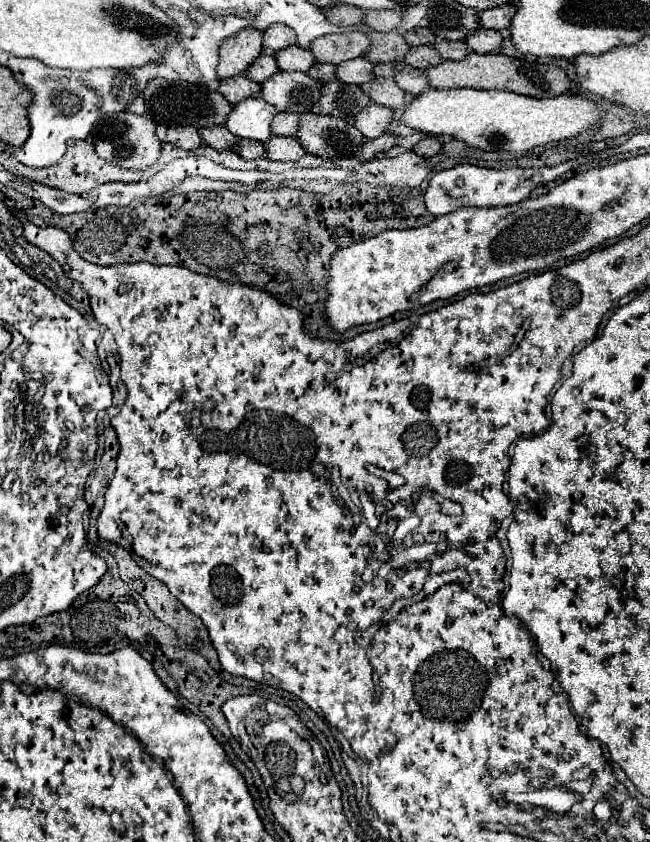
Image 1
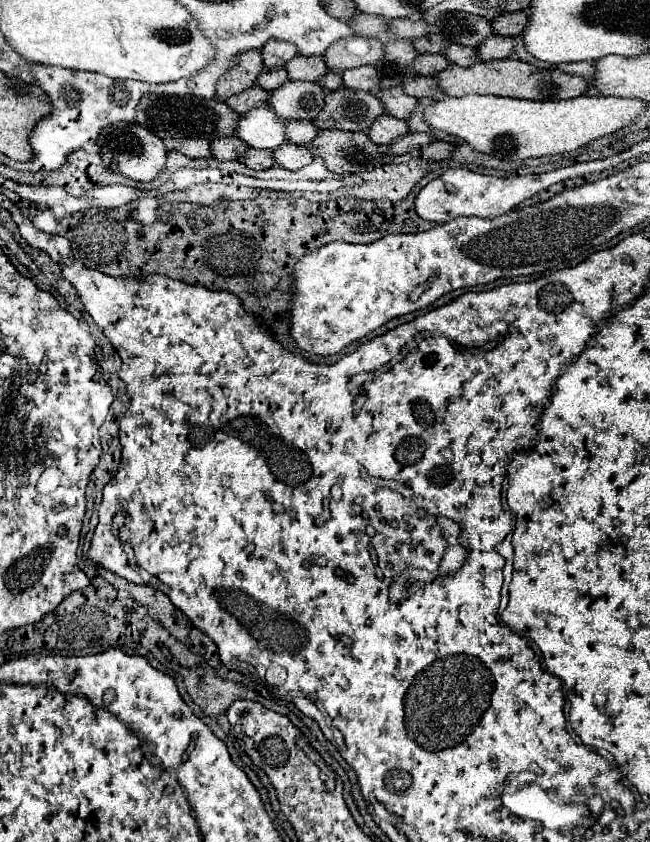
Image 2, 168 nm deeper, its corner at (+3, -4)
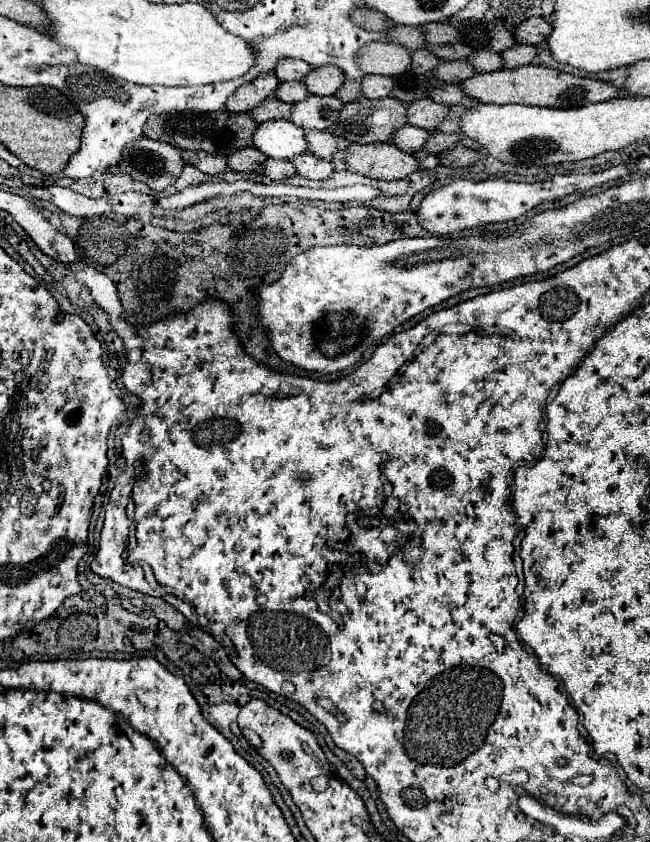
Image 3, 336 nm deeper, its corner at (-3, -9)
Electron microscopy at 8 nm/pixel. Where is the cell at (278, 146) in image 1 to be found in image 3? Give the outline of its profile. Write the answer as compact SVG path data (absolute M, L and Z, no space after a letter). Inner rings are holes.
M304 152L302 156L296 156L292 160L292 164L296 166L300 176L310 178L310 180L326 180L326 178L330 178L334 174L334 168L332 168L330 162L320 160L310 152Z

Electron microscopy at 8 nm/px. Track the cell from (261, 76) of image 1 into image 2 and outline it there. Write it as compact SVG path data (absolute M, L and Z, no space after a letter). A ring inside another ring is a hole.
M264 67L262 73L258 75L258 85L262 89L266 89L266 91L274 91L284 81L288 81L288 73L284 69L268 69L268 67Z

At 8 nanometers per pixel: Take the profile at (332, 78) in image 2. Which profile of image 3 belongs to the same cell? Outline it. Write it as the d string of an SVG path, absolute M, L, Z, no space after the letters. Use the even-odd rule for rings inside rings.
M346 80L346 84L342 84L342 88L336 92L336 98L340 98L340 100L346 104L346 102L356 100L360 94L362 94L360 82L356 82L356 80Z

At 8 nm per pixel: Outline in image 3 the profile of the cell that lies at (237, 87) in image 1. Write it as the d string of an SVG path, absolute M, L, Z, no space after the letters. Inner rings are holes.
M274 96L274 100L266 100L266 104L262 104L262 108L256 108L254 112L250 112L254 116L254 120L258 124L266 122L266 120L280 120L280 118L290 118L290 110L292 104L282 102Z

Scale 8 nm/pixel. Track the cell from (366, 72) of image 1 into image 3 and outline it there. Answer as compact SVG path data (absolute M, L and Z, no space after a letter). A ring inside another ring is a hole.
M368 74L362 78L362 92L366 98L386 98L394 88L394 78Z

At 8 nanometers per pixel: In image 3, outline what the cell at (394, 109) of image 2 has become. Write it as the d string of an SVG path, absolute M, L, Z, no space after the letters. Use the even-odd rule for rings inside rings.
M430 98L414 100L408 104L408 124L424 128L424 130L436 130L436 126L446 120L448 112L450 112L450 106L442 106L442 120L440 120L438 102L434 102Z

